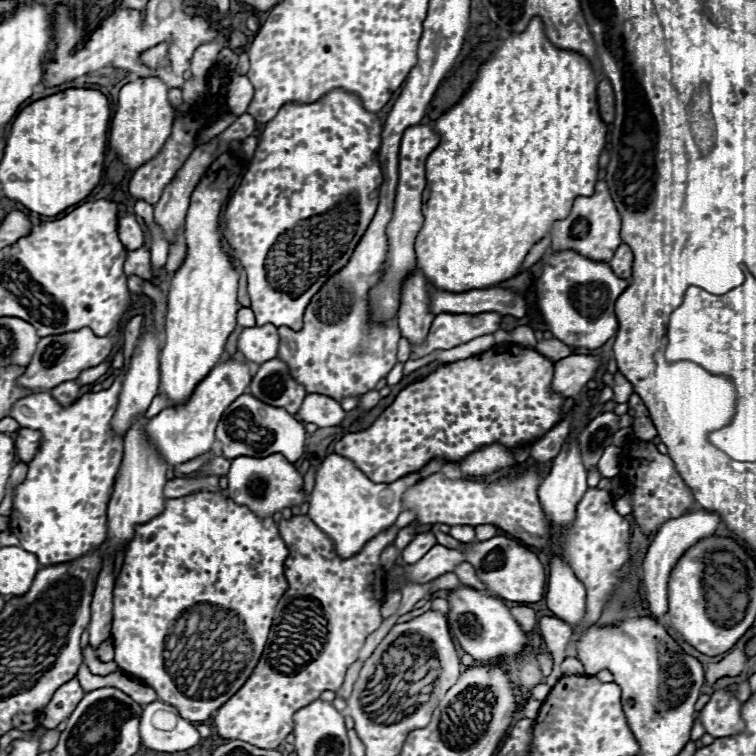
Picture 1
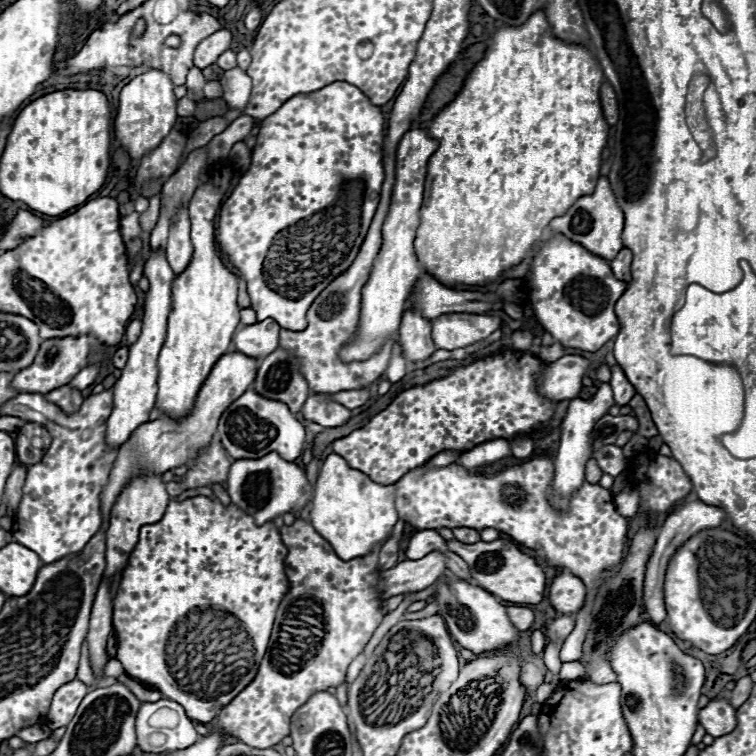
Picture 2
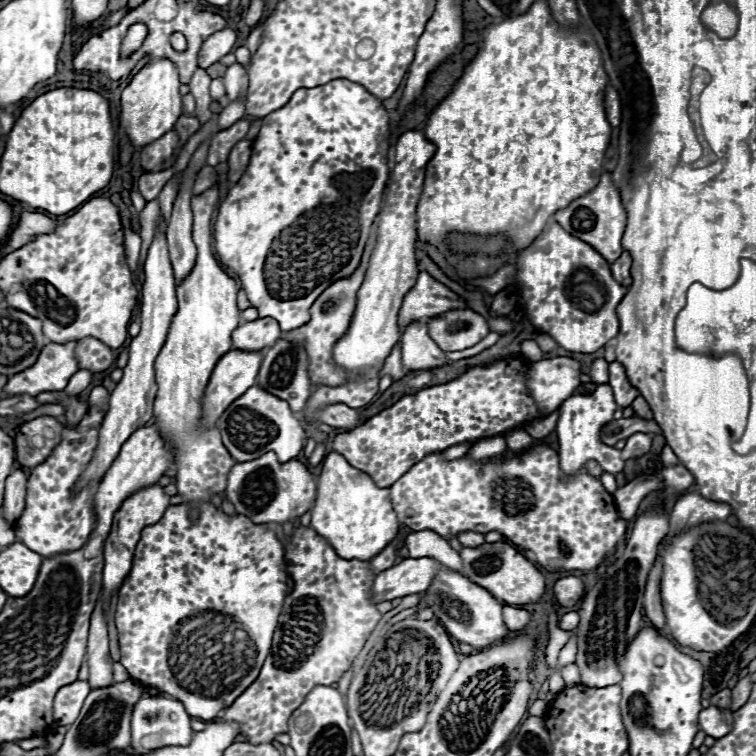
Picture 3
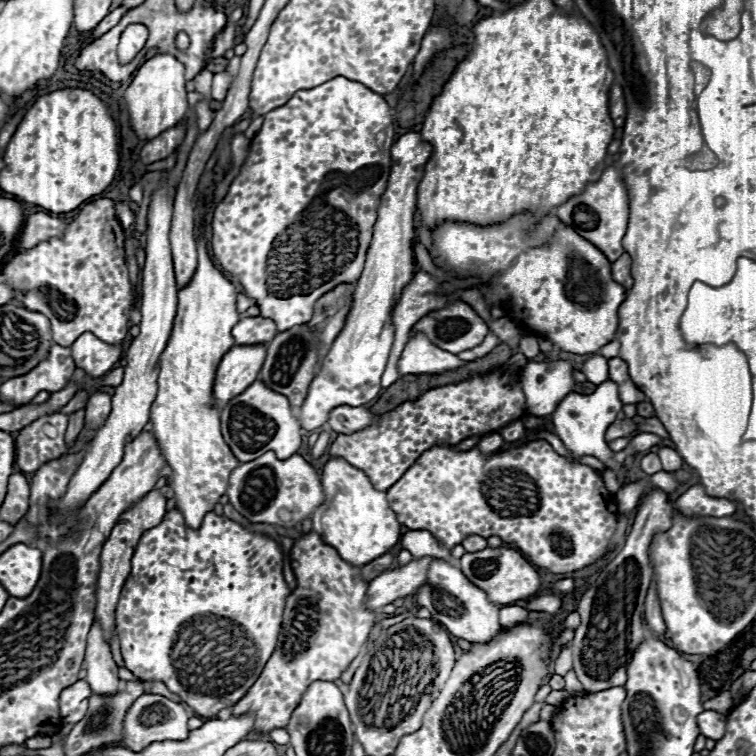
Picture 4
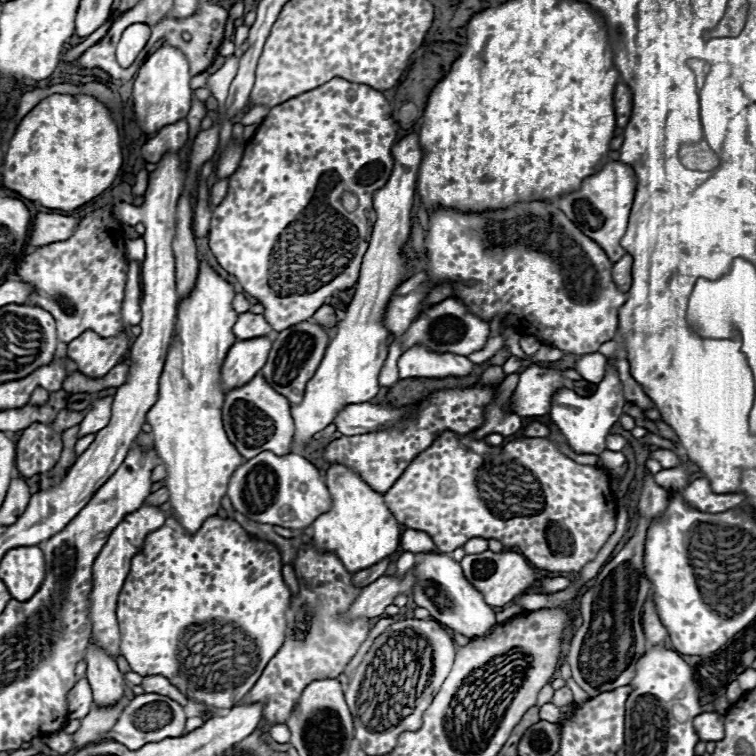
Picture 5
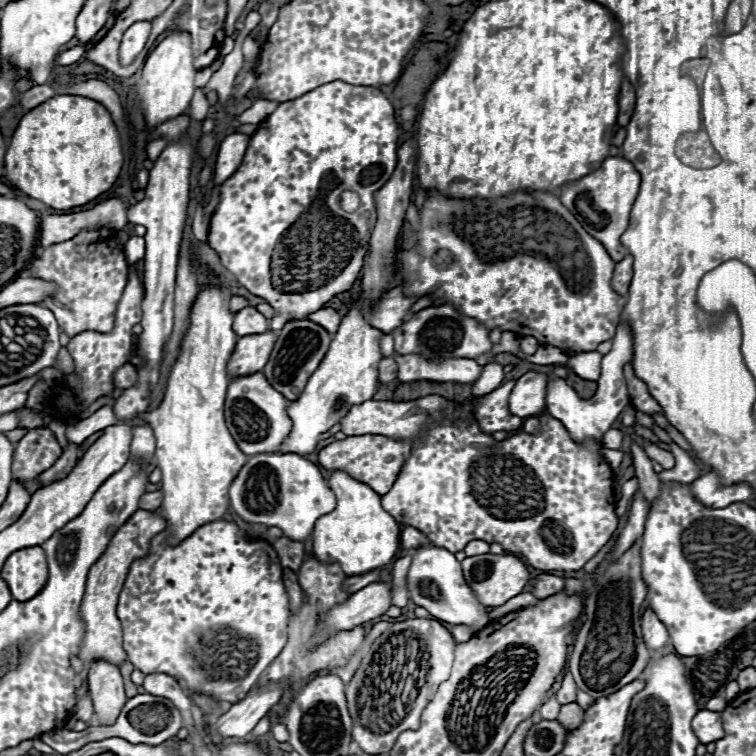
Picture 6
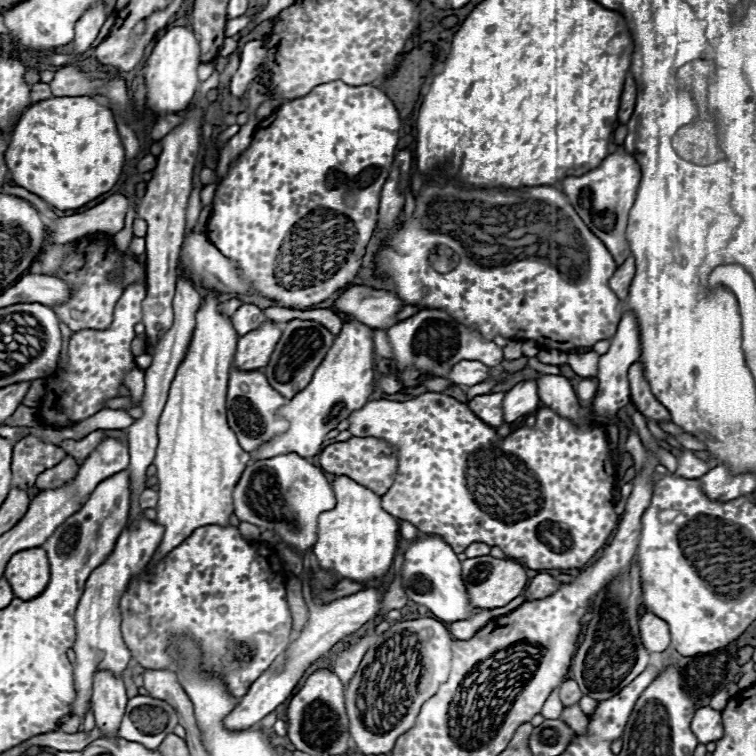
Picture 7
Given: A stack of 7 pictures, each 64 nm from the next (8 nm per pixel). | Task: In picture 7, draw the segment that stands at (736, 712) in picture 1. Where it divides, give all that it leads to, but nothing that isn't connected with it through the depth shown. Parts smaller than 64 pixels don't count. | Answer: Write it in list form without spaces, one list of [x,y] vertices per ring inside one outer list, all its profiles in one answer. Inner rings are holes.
[[[700,708],[694,714],[692,720],[692,732],[696,734],[700,744],[716,742],[722,738],[722,722],[720,722],[720,712],[712,708]]]

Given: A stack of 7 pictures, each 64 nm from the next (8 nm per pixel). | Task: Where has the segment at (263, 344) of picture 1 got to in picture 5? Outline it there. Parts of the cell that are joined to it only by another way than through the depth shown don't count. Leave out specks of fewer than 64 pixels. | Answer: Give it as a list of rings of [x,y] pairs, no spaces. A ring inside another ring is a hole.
[[[244,312],[238,316],[238,322],[234,324],[234,334],[238,340],[252,340],[260,336],[272,336],[274,330],[270,328],[270,324],[264,320],[262,314]]]

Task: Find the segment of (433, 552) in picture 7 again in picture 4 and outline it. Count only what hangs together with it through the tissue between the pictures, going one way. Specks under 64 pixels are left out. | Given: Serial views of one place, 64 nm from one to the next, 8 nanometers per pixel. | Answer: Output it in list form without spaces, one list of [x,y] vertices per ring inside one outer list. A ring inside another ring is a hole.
[[[438,558],[432,560],[428,568],[428,584],[424,584],[416,592],[416,602],[428,608],[432,618],[444,624],[452,636],[468,640],[470,644],[486,644],[494,636],[498,636],[498,632],[504,630],[498,622],[498,610],[500,610],[498,604],[490,604],[486,592],[482,592],[480,588],[474,588],[474,584],[470,584],[470,580],[462,576],[460,568]]]

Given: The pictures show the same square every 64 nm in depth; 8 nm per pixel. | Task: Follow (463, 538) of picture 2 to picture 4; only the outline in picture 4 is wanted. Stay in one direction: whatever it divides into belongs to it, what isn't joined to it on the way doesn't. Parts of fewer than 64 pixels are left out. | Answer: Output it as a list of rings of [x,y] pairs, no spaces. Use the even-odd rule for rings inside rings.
[[[466,536],[466,540],[462,540],[462,546],[468,552],[478,552],[478,550],[486,548],[486,538],[482,538],[482,536]]]

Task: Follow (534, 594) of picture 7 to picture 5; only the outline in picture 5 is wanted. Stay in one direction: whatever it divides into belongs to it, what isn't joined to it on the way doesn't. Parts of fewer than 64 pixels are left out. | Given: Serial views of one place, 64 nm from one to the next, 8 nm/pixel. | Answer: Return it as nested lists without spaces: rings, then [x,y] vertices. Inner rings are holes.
[[[550,578],[550,580],[542,580],[542,590],[546,592],[560,592],[560,590],[566,590],[570,586],[570,580],[568,578]]]

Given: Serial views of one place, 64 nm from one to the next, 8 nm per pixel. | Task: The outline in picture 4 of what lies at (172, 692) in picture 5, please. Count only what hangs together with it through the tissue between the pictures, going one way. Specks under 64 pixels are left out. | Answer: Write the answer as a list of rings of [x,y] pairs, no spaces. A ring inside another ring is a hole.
[[[144,682],[144,684],[146,684],[146,692],[148,692],[148,694],[160,694],[160,696],[170,698],[170,700],[174,700],[174,702],[180,702],[180,698],[178,698],[176,694],[172,694],[162,682]]]

